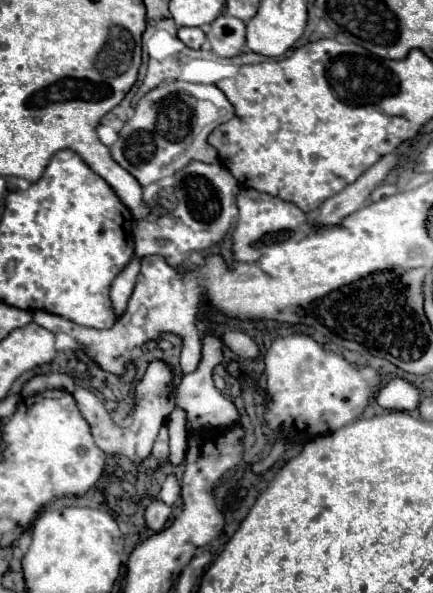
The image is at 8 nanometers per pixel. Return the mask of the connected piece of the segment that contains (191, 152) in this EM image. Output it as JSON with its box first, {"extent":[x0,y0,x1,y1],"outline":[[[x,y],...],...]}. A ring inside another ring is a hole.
{"extent":[112,93,218,171],"outline":[[[170,93],[158,101],[148,101],[148,99],[140,99],[136,105],[136,113],[130,121],[126,121],[126,125],[120,129],[120,139],[114,143],[112,157],[118,163],[126,163],[132,167],[144,165],[144,163],[170,163],[176,155],[180,155],[180,151],[184,151],[178,159],[172,161],[172,171],[184,167],[188,161],[196,159],[196,161],[204,161],[204,163],[214,163],[218,161],[218,153],[214,147],[208,145],[206,141],[206,133],[210,133],[216,125],[208,125],[202,129],[202,133],[194,139],[190,139],[190,125],[192,125],[192,111],[190,105],[182,99],[184,93]],[[192,143],[192,147],[188,147]]]}

